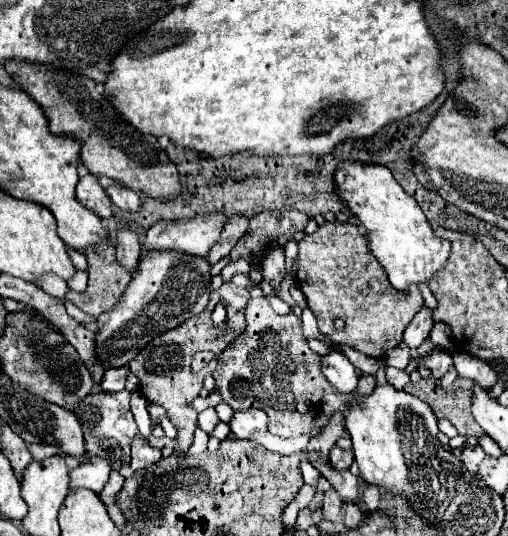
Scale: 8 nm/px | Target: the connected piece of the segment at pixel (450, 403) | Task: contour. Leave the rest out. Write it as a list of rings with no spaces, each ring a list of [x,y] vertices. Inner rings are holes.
[[[420,379],[416,385],[406,385],[404,391],[426,401],[432,407],[436,419],[448,419],[460,435],[476,439],[484,435],[470,413],[474,393],[474,383],[470,379],[456,379],[450,391],[444,391],[436,379]]]

